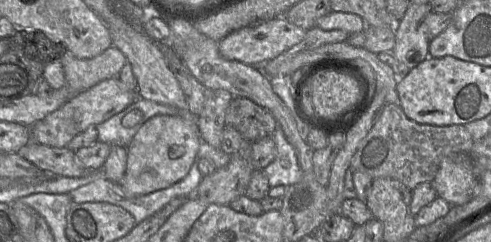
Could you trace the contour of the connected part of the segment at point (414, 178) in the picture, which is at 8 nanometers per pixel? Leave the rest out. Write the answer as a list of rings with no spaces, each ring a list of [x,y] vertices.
[[[386,103],[381,113],[373,124],[370,131],[361,140],[354,153],[349,170],[363,172],[372,179],[391,178],[400,181],[411,191],[419,184],[432,182],[439,169],[441,161],[453,153],[468,153],[473,146],[474,140],[464,125],[434,126],[419,124],[409,119],[399,105]]]

